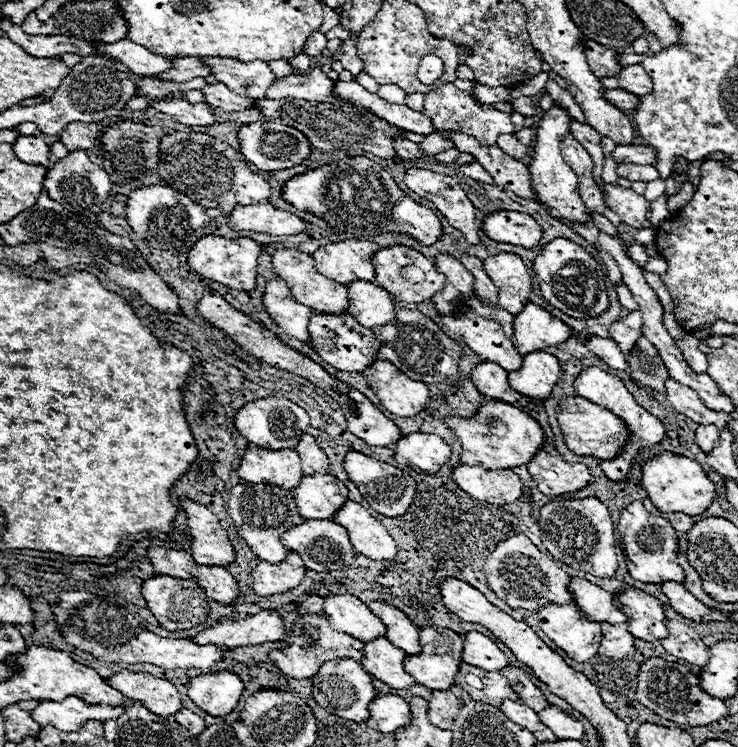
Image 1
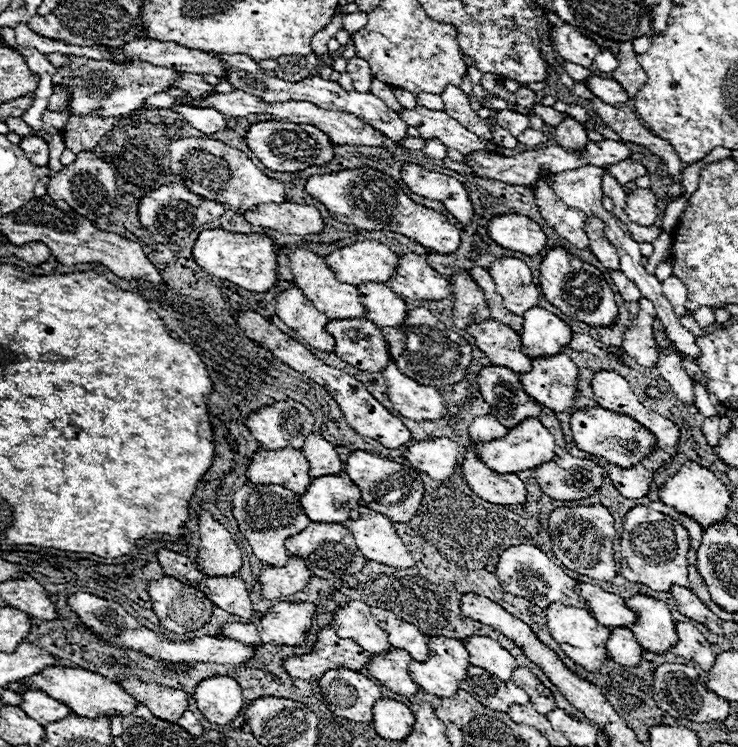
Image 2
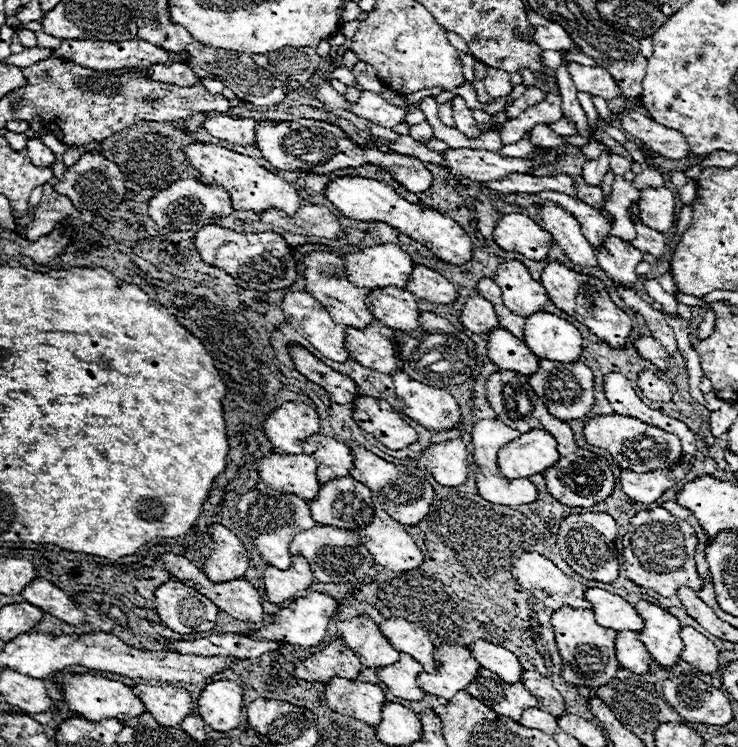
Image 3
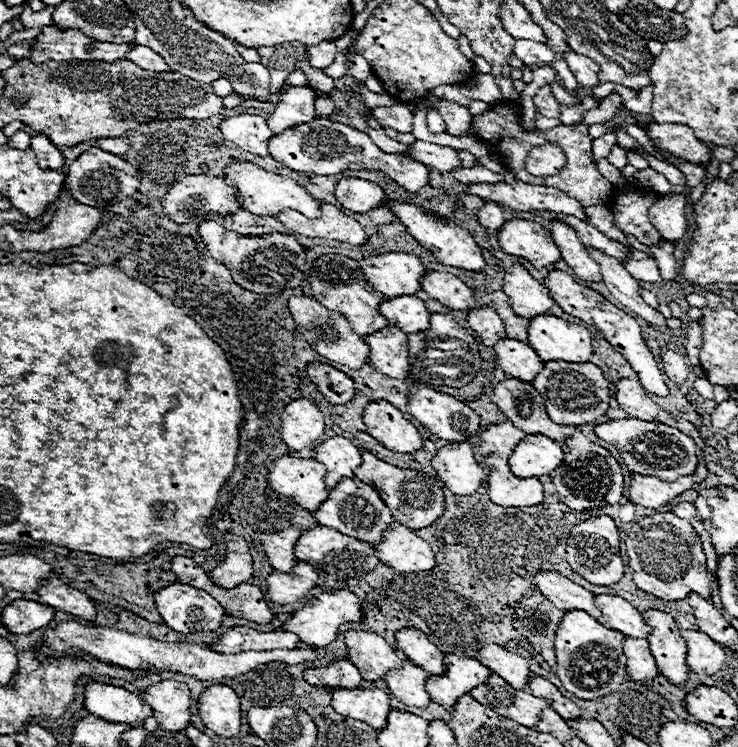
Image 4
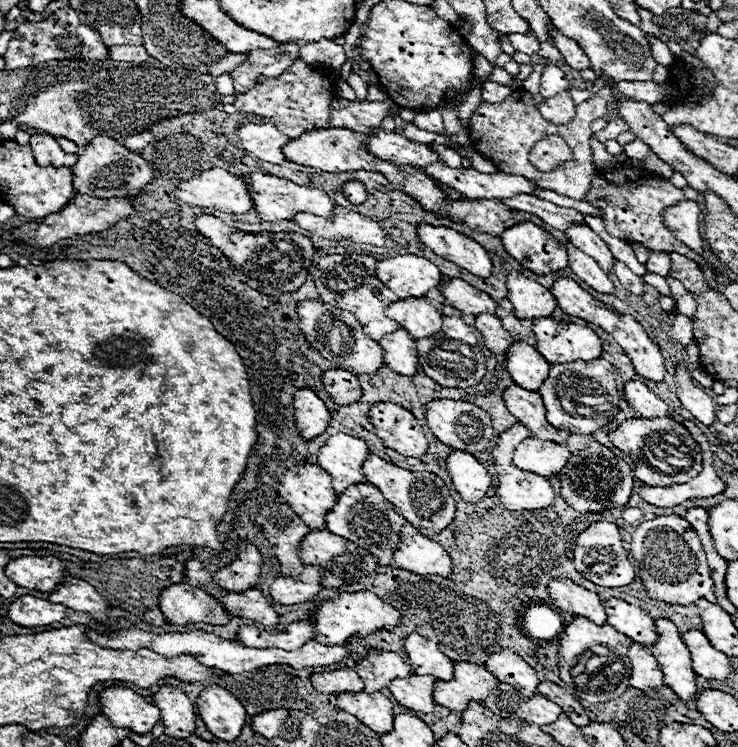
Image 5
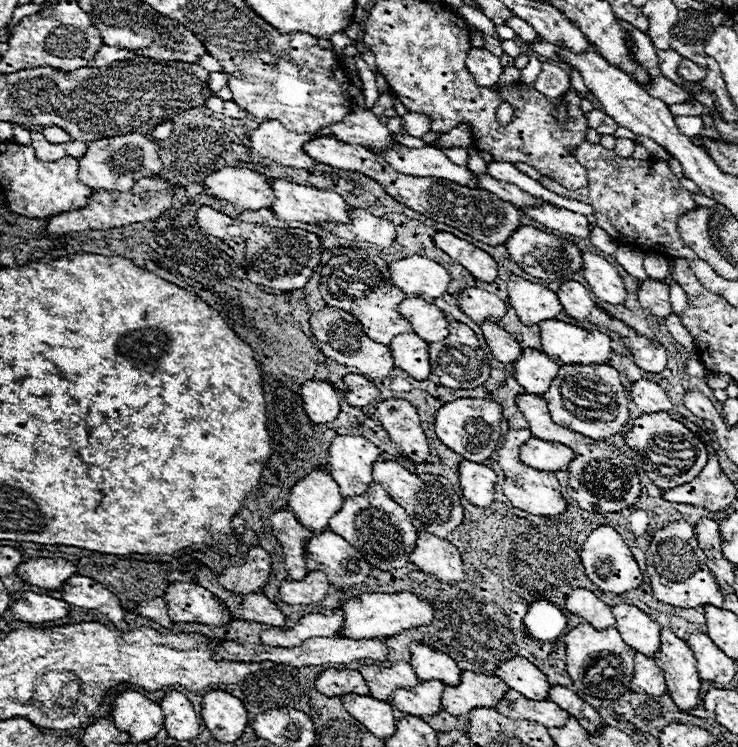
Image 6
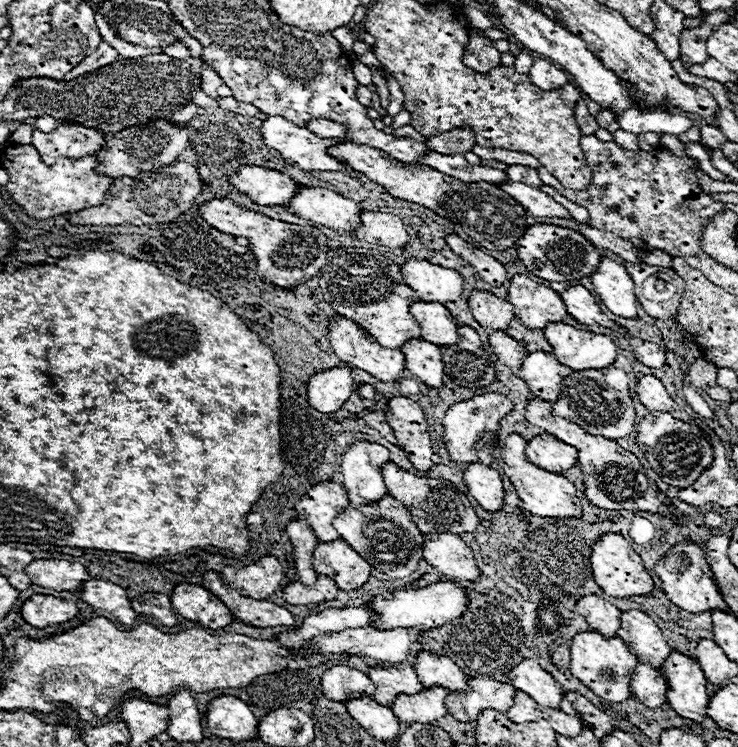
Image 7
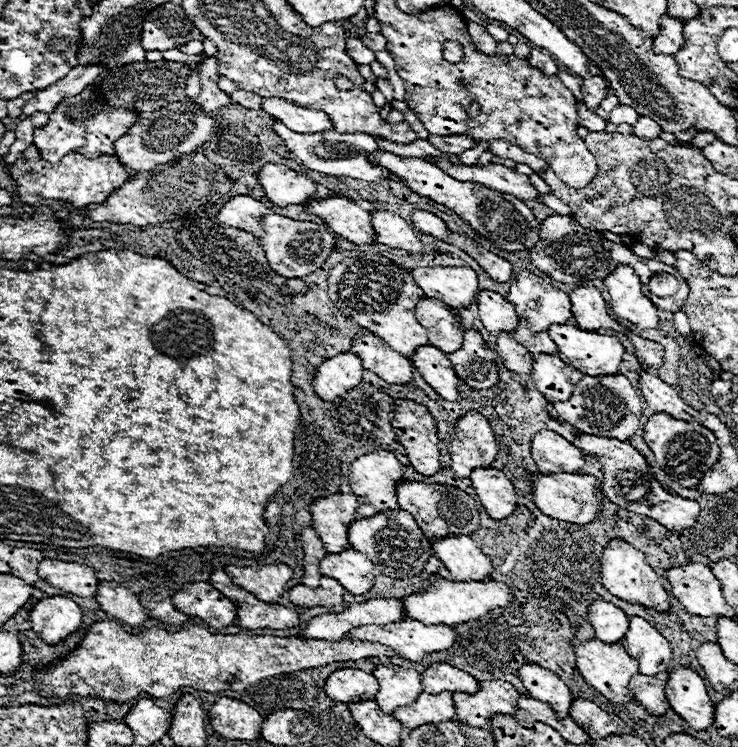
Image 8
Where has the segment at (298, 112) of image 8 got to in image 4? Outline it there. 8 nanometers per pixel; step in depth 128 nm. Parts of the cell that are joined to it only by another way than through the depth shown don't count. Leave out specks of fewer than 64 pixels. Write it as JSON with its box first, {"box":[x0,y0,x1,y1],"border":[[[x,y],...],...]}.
{"box":[408,142,462,172],"border":[[[414,142],[410,144],[410,152],[408,156],[414,156],[414,160],[422,160],[422,164],[426,164],[428,168],[436,168],[440,172],[452,172],[462,168],[462,162],[456,154],[456,150],[448,148],[448,146],[438,146],[432,142]]]}

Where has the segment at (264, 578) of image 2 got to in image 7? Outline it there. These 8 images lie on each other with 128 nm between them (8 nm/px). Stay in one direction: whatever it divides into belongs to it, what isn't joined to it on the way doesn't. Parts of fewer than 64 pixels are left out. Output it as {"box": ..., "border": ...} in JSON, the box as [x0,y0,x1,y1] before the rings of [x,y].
{"box":[282,576,324,606],"border":[[[320,576],[316,578],[316,582],[312,586],[304,586],[300,582],[288,582],[284,588],[282,588],[282,598],[288,602],[288,604],[294,604],[294,606],[306,606],[306,604],[314,604],[314,602],[322,602],[324,594],[322,594],[322,580]]]}

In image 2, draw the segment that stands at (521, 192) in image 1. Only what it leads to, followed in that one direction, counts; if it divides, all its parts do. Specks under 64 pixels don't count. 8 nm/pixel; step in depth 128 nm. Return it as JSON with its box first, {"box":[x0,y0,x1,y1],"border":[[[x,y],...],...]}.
{"box":[398,108,500,156],"border":[[[402,108],[398,112],[398,116],[408,126],[418,128],[420,130],[420,138],[424,138],[424,140],[438,138],[448,148],[456,148],[458,152],[462,152],[466,156],[472,154],[472,152],[478,152],[478,150],[500,154],[494,148],[494,144],[488,144],[486,140],[474,136],[472,132],[468,132],[466,128],[462,128],[456,120],[452,120],[450,116],[446,116],[440,110],[428,110],[428,108],[406,110],[406,108]]]}

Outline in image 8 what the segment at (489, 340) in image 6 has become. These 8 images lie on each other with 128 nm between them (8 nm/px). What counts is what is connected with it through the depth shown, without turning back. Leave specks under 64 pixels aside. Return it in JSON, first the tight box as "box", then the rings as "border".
{"box":[496,332,534,372],"border":[[[500,332],[496,338],[496,352],[504,360],[504,366],[512,372],[530,372],[534,356],[522,348],[508,332]]]}

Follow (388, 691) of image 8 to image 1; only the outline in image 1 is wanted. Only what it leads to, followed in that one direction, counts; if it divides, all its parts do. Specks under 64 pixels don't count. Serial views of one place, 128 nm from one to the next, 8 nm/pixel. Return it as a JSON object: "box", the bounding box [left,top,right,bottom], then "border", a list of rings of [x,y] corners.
{"box":[324,594,386,642],"border":[[[332,594],[324,598],[324,612],[330,626],[338,632],[346,632],[362,642],[374,640],[386,634],[386,626],[374,616],[368,606],[352,594]]]}

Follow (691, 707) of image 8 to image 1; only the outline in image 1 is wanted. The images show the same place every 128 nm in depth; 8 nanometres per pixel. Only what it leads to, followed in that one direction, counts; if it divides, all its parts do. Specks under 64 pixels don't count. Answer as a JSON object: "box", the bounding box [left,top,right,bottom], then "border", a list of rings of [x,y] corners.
{"box":[614,586,666,642],"border":[[[626,586],[622,592],[614,594],[614,600],[618,610],[626,614],[626,624],[632,636],[646,642],[656,642],[666,636],[666,616],[662,602],[658,602],[654,596],[634,586]]]}

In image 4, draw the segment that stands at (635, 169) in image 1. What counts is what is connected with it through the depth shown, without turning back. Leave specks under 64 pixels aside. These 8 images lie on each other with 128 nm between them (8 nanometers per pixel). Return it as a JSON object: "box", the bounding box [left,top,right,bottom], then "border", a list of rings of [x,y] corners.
{"box":[608,146,628,170],"border":[[[614,146],[610,156],[608,156],[608,162],[614,164],[618,170],[622,170],[626,164],[628,164],[628,158],[626,158],[626,150],[620,148],[620,146]]]}

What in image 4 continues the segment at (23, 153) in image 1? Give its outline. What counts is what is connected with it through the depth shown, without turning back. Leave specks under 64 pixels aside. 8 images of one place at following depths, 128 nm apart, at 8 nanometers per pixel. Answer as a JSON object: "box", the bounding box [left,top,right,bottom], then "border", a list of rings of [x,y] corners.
{"box":[30,136,64,170],"border":[[[34,136],[30,148],[34,150],[40,168],[54,168],[54,170],[58,170],[58,168],[64,166],[62,152],[46,136]]]}

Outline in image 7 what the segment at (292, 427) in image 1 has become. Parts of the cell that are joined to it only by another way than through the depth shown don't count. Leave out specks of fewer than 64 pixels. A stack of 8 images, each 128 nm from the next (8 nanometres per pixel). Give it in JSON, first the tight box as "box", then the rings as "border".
{"box":[308,366,354,414],"border":[[[348,366],[318,372],[308,380],[308,404],[324,414],[336,412],[352,394],[352,386],[354,380]]]}

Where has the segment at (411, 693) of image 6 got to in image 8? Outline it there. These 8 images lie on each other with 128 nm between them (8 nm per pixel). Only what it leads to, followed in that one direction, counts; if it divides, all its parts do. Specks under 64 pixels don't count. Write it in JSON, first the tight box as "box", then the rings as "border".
{"box":[394,690,454,728],"border":[[[444,690],[440,694],[422,692],[412,704],[400,706],[394,712],[394,718],[406,728],[418,728],[430,722],[446,722],[454,718],[454,700],[452,692]]]}

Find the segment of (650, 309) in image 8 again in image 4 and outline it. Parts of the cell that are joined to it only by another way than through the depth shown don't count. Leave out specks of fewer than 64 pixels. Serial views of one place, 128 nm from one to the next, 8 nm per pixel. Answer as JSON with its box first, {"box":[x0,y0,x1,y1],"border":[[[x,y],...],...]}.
{"box":[550,220,602,282],"border":[[[550,220],[552,228],[550,228],[550,234],[556,242],[556,246],[560,248],[560,254],[564,258],[564,262],[582,278],[582,280],[588,280],[588,282],[602,282],[600,280],[600,266],[596,264],[596,260],[584,250],[584,244],[582,240],[578,238],[576,230],[562,222],[562,220]]]}

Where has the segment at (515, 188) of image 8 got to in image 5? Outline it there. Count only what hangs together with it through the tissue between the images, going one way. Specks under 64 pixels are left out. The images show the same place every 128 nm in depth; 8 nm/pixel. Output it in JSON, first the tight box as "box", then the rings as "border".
{"box":[566,224,614,274],"border":[[[572,224],[568,230],[566,230],[566,236],[570,238],[570,242],[580,248],[582,252],[586,252],[590,258],[594,258],[600,268],[608,274],[614,272],[614,256],[612,252],[608,250],[608,246],[602,242],[602,238],[598,234],[594,234],[588,226],[578,226],[578,224]]]}

